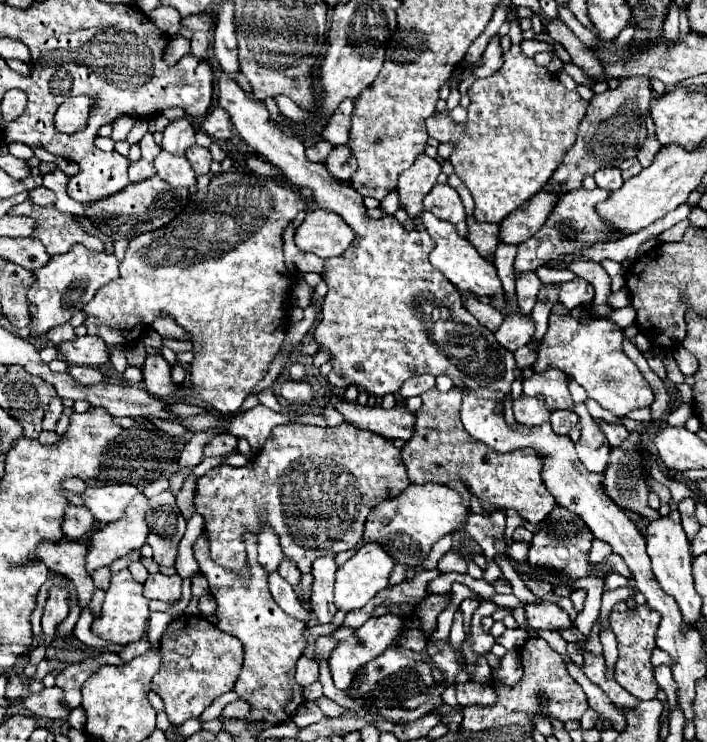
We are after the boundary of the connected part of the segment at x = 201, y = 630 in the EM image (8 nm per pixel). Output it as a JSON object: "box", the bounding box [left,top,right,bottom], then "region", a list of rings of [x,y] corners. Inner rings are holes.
{"box":[152,616,244,726],"region":[[[180,616],[172,620],[160,640],[162,666],[152,680],[152,690],[164,700],[168,720],[174,726],[190,718],[198,718],[220,694],[230,692],[240,676],[244,662],[244,646],[218,630],[202,616]]]}

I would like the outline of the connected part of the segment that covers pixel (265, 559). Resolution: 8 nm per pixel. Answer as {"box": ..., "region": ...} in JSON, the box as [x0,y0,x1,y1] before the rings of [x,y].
{"box":[258,526,282,574],"region":[[[262,526],[258,534],[258,562],[270,574],[276,572],[282,562],[282,548],[270,526]]]}

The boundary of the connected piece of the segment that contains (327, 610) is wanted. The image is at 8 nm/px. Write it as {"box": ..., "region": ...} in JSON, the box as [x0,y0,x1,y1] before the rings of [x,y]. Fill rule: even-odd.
{"box":[310,554,336,624],"region":[[[326,554],[314,562],[314,584],[310,592],[310,612],[318,620],[318,624],[330,624],[336,606],[334,606],[334,574],[336,574],[336,564],[334,564],[334,554]]]}

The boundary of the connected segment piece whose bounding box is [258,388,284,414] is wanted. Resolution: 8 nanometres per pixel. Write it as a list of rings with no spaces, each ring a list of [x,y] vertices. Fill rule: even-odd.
[[[272,388],[264,390],[262,394],[258,394],[258,398],[260,398],[260,402],[262,402],[264,406],[268,406],[270,410],[276,410],[278,414],[284,414],[284,406],[280,406],[280,404],[278,404],[278,400],[276,400],[276,396],[274,396]]]

